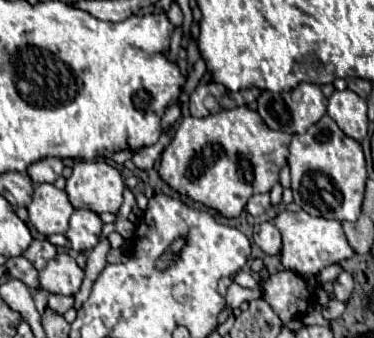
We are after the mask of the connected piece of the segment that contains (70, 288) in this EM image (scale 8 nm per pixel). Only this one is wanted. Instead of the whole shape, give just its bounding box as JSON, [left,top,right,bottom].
[39,253,83,295]

